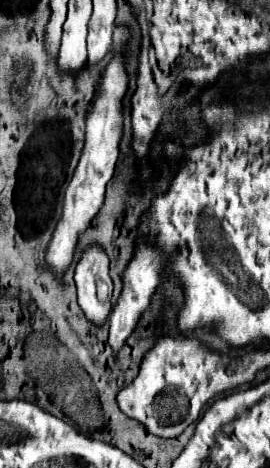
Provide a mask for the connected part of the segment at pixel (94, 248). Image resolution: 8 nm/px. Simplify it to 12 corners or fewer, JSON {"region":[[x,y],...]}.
{"region":[[90,243],[76,265],[78,305],[92,323],[110,315],[108,253]]}

